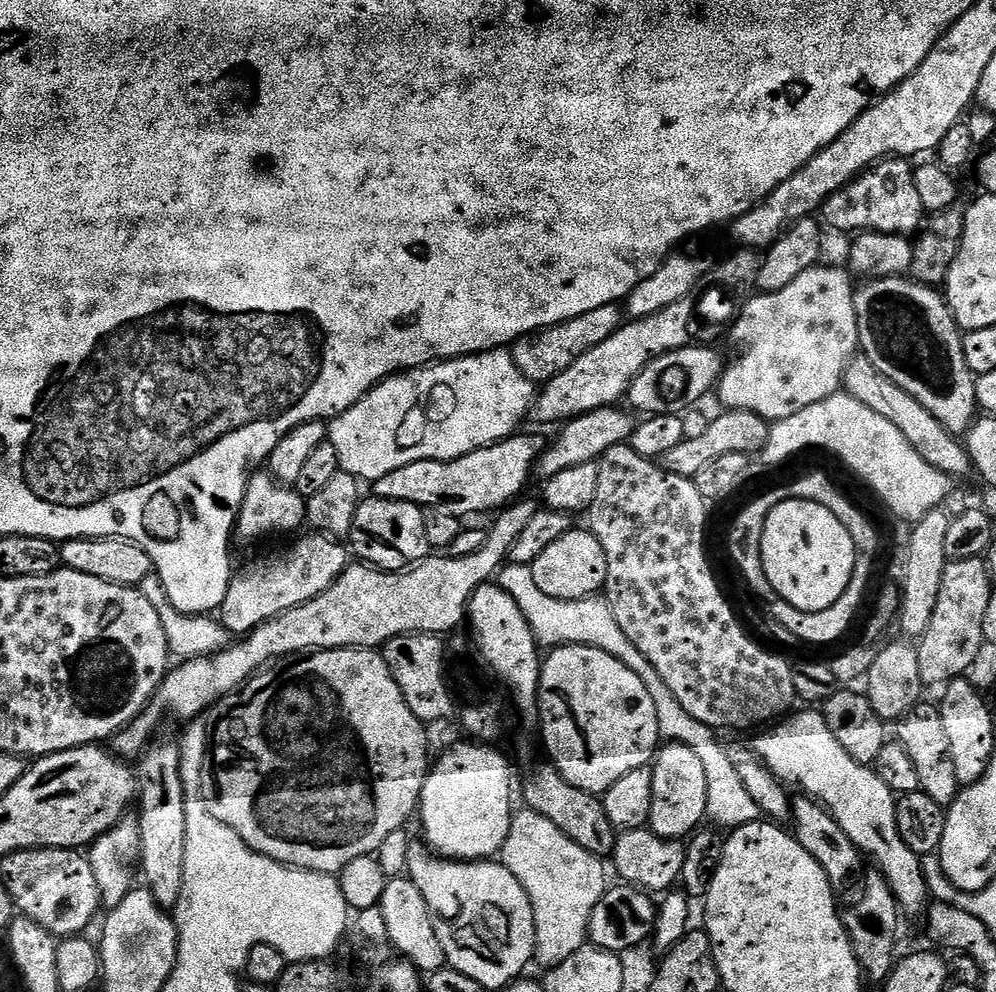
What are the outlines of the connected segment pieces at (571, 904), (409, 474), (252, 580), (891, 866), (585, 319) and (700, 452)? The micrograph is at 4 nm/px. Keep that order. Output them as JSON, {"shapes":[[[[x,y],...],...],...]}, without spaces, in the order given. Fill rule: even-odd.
{"shapes":[[[[527,806],[521,807],[521,809],[521,812],[519,809],[512,817],[510,834],[500,848],[498,856],[510,870],[510,874],[514,874],[514,878],[518,878],[518,882],[522,882],[522,886],[530,898],[530,906],[534,910],[534,930],[536,931],[534,960],[537,965],[541,964],[541,969],[547,970],[566,962],[566,958],[570,958],[570,954],[585,947],[588,940],[590,914],[594,914],[594,906],[598,906],[598,902],[606,891],[604,868],[600,865],[603,864],[601,857],[582,850],[582,846],[578,846],[578,842],[566,838],[566,834],[562,834],[562,830],[558,830],[558,826],[554,826],[554,822],[542,818],[542,814],[538,814]]],[[[513,434],[498,444],[479,448],[462,458],[410,462],[410,466],[390,470],[390,474],[382,474],[382,478],[371,485],[371,495],[390,502],[410,502],[422,509],[443,510],[445,514],[461,518],[475,512],[488,512],[491,508],[503,510],[525,495],[524,487],[532,472],[534,476],[540,453],[546,447],[546,440],[540,436],[520,435]]],[[[323,534],[308,535],[312,536],[290,545],[285,552],[276,552],[256,565],[248,564],[233,575],[226,590],[226,598],[218,609],[218,619],[229,633],[250,633],[270,618],[310,602],[344,573],[350,563],[345,545]]],[[[808,711],[812,712],[800,712],[797,716],[789,715],[787,719],[780,722],[785,722],[785,724],[777,723],[775,725],[777,728],[773,732],[758,737],[756,744],[754,743],[756,755],[764,761],[765,766],[774,773],[777,780],[788,786],[797,784],[804,791],[801,793],[805,797],[815,800],[817,804],[823,804],[838,822],[838,826],[842,826],[846,838],[850,838],[850,842],[854,842],[854,846],[861,854],[867,859],[869,856],[876,863],[873,865],[886,878],[886,882],[896,896],[896,901],[900,903],[901,909],[907,915],[908,912],[912,916],[918,915],[919,912],[921,915],[930,903],[928,883],[924,877],[924,865],[921,857],[916,856],[914,850],[910,850],[910,846],[906,846],[906,842],[902,842],[902,834],[898,834],[897,797],[888,789],[886,782],[882,782],[882,778],[875,770],[867,764],[854,762],[854,758],[850,758],[850,754],[846,754],[842,742],[838,742],[836,733],[830,730],[823,711]]],[[[615,303],[598,306],[598,310],[586,310],[586,314],[578,314],[578,318],[570,318],[549,328],[538,328],[535,332],[521,336],[511,345],[514,366],[518,366],[518,370],[522,370],[522,374],[533,384],[543,386],[558,374],[562,374],[562,370],[574,366],[574,362],[578,362],[578,358],[582,358],[586,350],[602,346],[602,342],[613,336],[625,320],[621,305]]],[[[724,410],[721,413],[721,416],[713,415],[709,419],[706,431],[700,437],[684,439],[682,442],[678,442],[678,446],[666,450],[666,454],[662,454],[659,458],[660,467],[666,469],[670,474],[694,478],[699,472],[706,470],[706,466],[710,466],[710,462],[722,458],[725,454],[746,454],[752,458],[755,457],[755,452],[756,455],[763,453],[768,441],[769,421],[753,412]]]]}

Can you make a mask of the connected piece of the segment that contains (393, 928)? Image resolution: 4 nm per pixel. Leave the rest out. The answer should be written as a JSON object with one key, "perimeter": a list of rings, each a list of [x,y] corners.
{"perimeter":[[[410,878],[389,879],[379,906],[382,918],[385,919],[387,943],[392,943],[404,955],[401,957],[407,963],[413,964],[421,974],[440,972],[446,967],[448,959],[442,950],[442,942],[438,942],[426,898],[422,898],[422,890],[418,890],[418,886]]]}

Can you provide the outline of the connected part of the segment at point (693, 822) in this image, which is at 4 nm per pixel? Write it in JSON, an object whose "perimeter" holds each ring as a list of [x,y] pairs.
{"perimeter":[[[668,742],[657,751],[650,767],[654,778],[654,806],[650,806],[647,827],[667,840],[691,837],[703,825],[700,823],[705,823],[708,815],[706,770],[702,767],[701,759],[694,754],[694,750],[690,750],[690,746]]]}

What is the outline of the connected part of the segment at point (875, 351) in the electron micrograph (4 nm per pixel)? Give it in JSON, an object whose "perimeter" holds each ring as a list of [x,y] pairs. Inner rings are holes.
{"perimeter":[[[891,276],[890,278],[882,278],[881,280],[869,280],[863,286],[865,288],[857,287],[854,292],[854,306],[856,307],[856,321],[858,322],[858,338],[860,339],[859,351],[870,362],[874,362],[874,366],[878,366],[878,370],[882,370],[882,374],[886,374],[886,378],[890,378],[890,382],[902,386],[902,390],[906,390],[906,394],[910,394],[910,398],[918,398],[918,402],[922,402],[922,406],[926,406],[926,410],[930,410],[930,414],[934,418],[938,418],[938,422],[942,422],[942,426],[946,426],[946,430],[950,430],[953,434],[967,433],[978,416],[976,377],[973,376],[970,366],[966,366],[964,338],[961,329],[956,327],[956,319],[953,318],[951,310],[948,309],[947,299],[945,299],[941,293],[939,296],[939,294],[936,293],[939,291],[937,291],[935,287],[927,284],[919,284],[918,281],[905,278],[904,276]]]}

